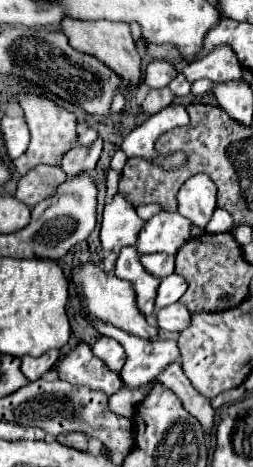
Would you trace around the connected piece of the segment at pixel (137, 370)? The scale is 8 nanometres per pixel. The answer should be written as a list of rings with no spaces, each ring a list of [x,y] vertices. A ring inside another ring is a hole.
[[[80,296],[78,300],[80,300],[82,316],[84,316],[84,318],[94,326],[94,328],[98,328],[98,330],[100,330],[100,334],[110,336],[110,338],[116,338],[116,340],[124,346],[124,350],[126,350],[126,364],[124,364],[124,366],[122,366],[122,370],[120,370],[120,378],[122,378],[122,382],[124,382],[130,390],[138,390],[142,384],[146,384],[146,382],[154,380],[154,378],[160,374],[160,370],[164,370],[170,362],[178,360],[178,356],[180,356],[180,354],[178,354],[178,346],[176,346],[176,342],[174,342],[174,340],[154,342],[154,340],[142,340],[142,338],[136,338],[136,336],[130,336],[130,334],[126,334],[126,332],[122,332],[122,330],[114,328],[112,324],[106,324],[106,322],[102,322],[102,320],[94,318],[94,316],[86,310],[82,296]]]

